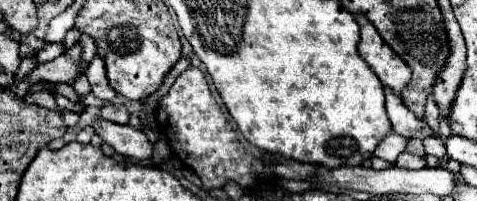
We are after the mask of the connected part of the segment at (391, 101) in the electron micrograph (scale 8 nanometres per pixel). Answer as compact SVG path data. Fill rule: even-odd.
M386 89L386 111L388 117L392 121L392 127L398 135L404 135L408 139L426 139L426 137L434 137L442 141L442 135L438 131L434 131L424 119L416 119L412 115L412 111L406 109L406 105L402 103L400 97L392 95L390 89Z

